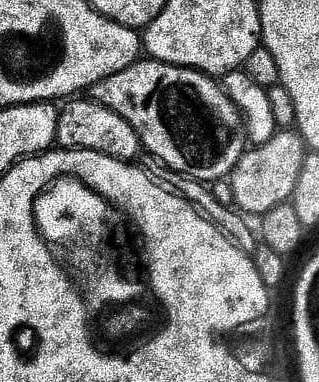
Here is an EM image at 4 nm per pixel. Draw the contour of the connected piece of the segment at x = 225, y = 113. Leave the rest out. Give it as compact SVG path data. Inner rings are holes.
M142 58L137 64L128 66L128 70L120 70L106 78L91 89L88 96L108 110L120 114L120 118L124 118L124 122L128 122L128 126L132 126L132 130L136 130L136 134L142 139L143 149L147 153L150 151L160 163L167 164L172 171L179 172L190 180L199 180L207 186L225 181L242 155L248 151L245 120L222 89L221 83L205 72Z

